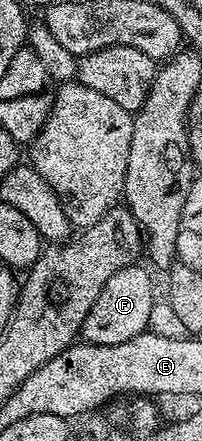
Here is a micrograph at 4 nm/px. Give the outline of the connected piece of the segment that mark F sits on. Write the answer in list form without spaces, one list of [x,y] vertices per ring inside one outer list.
[[[134,264],[115,272],[107,284],[103,284],[103,292],[99,292],[99,300],[91,304],[91,312],[87,312],[87,320],[83,320],[80,337],[96,346],[107,344],[123,344],[123,340],[131,340],[131,336],[139,336],[149,329],[148,321],[155,301],[153,295],[153,278],[141,267]]]

